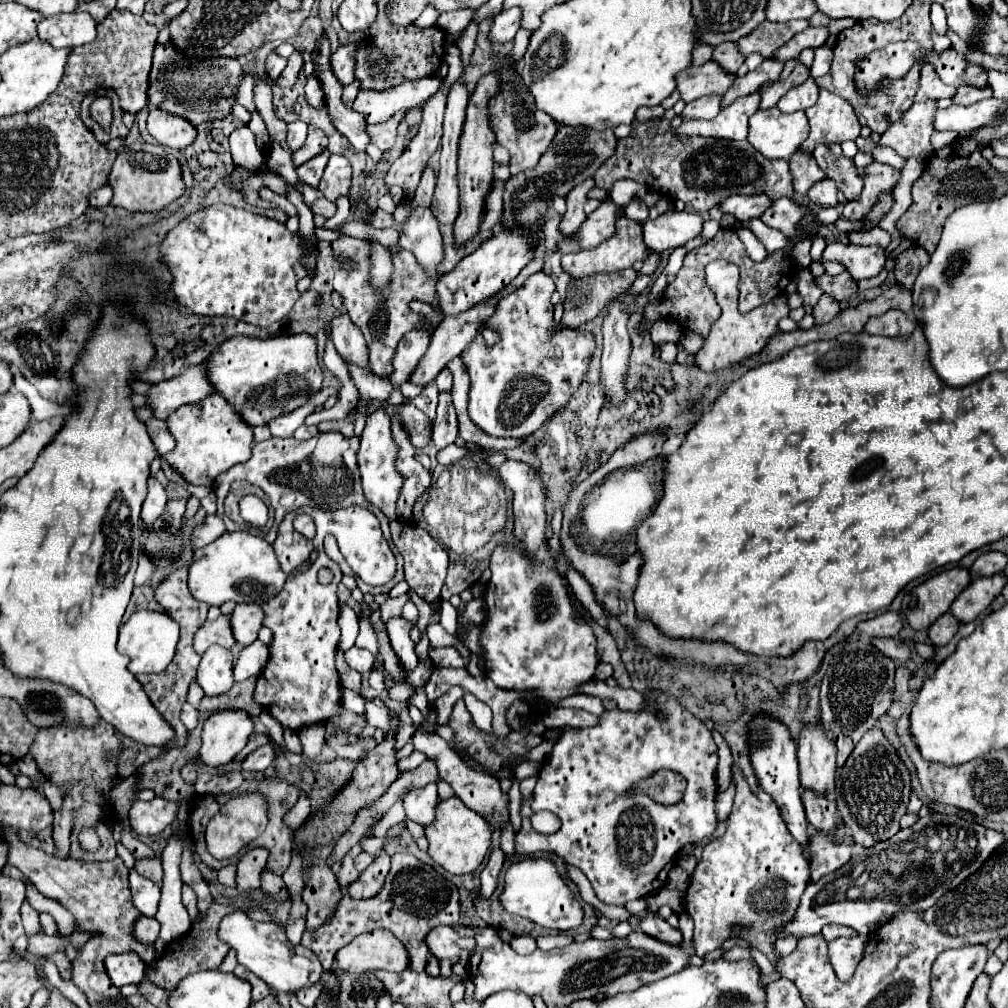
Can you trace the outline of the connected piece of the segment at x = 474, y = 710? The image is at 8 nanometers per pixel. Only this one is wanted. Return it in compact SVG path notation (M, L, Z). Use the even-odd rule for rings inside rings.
M469 692L463 696L463 700L465 700L467 710L471 712L475 724L477 724L481 730L491 732L491 708L489 708L485 702L477 700L477 698L475 698L473 694L469 694Z

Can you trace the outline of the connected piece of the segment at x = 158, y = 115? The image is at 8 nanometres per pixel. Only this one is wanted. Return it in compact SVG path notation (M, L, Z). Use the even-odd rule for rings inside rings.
M151 108L147 118L147 130L159 144L179 150L189 146L197 136L197 130L189 120L161 108Z

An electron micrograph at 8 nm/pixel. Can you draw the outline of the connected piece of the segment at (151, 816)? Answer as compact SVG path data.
M153 798L151 802L137 800L129 810L129 822L135 834L153 836L163 832L179 814L179 802Z

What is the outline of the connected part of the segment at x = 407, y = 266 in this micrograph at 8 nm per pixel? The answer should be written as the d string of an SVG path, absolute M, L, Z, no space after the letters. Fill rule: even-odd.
M341 236L335 242L331 242L331 248L333 256L335 256L333 289L343 296L343 306L345 306L351 322L363 332L363 336L367 340L369 362L371 362L373 374L389 376L393 372L391 358L395 354L399 340L403 338L405 332L417 328L423 322L423 316L413 314L407 304L411 300L423 300L423 302L433 300L435 298L435 280L425 276L423 268L417 264L413 254L409 254L407 250L401 252L397 248L391 248L395 268L403 270L403 272L393 274L391 286L387 288L387 292L373 292L373 288L369 286L369 276L367 276L367 272L369 272L367 242L349 236ZM343 260L347 260L347 266L343 266Z

